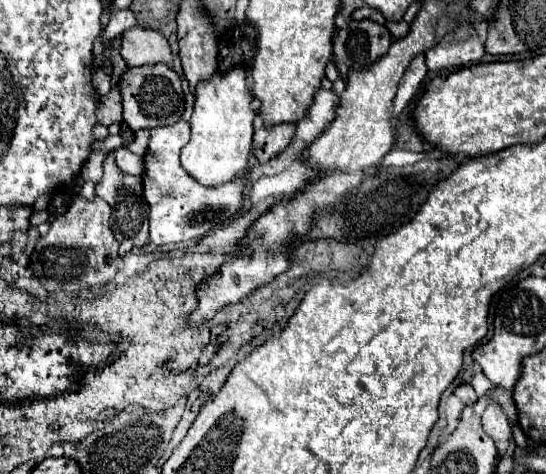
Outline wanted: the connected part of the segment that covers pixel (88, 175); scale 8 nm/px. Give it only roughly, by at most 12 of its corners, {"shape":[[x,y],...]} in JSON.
{"shape":[[104,150],[94,152],[80,172],[82,182],[98,184],[108,158]]}

